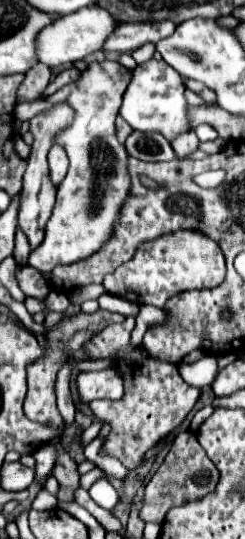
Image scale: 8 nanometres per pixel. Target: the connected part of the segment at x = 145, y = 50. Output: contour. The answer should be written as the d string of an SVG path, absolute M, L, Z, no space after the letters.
M146 43L146 45L142 45L138 51L132 51L132 57L136 59L136 63L146 63L146 61L152 59L154 51L156 51L156 47L154 47L152 43Z

